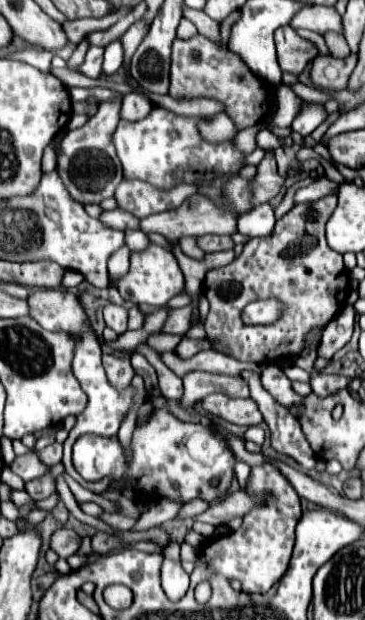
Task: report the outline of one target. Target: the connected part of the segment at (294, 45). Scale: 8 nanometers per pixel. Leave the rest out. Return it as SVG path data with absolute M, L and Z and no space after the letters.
M290 25L280 27L274 35L274 41L280 69L290 71L294 75L298 75L320 53L312 41L298 37L298 33Z

